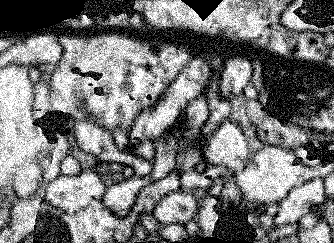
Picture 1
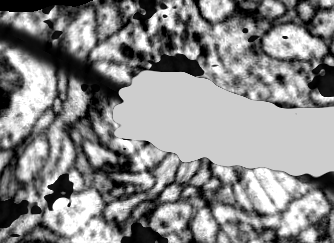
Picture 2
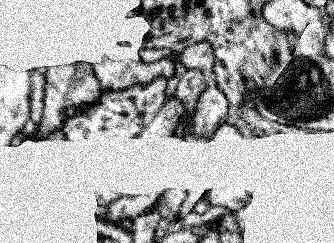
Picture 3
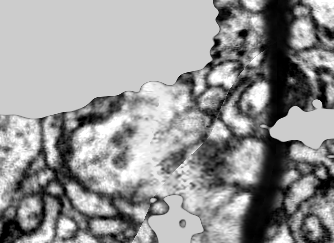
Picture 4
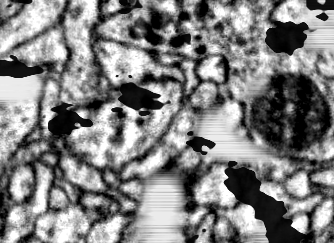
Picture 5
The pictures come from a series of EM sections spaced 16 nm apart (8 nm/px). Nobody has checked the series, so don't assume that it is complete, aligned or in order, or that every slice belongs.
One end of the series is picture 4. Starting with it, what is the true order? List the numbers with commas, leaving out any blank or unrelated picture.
4, 5, 1, 3, 2

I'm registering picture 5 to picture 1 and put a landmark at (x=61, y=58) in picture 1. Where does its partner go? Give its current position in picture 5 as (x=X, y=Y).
(x=70, y=59)

